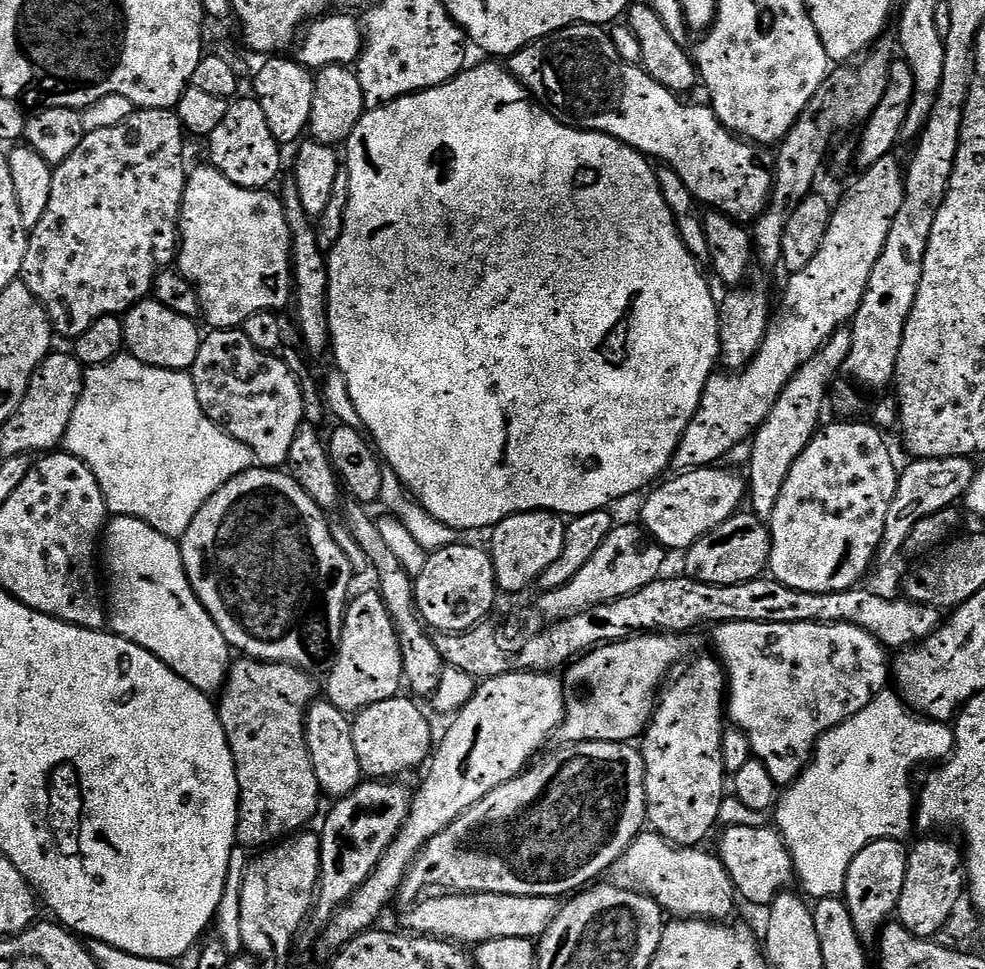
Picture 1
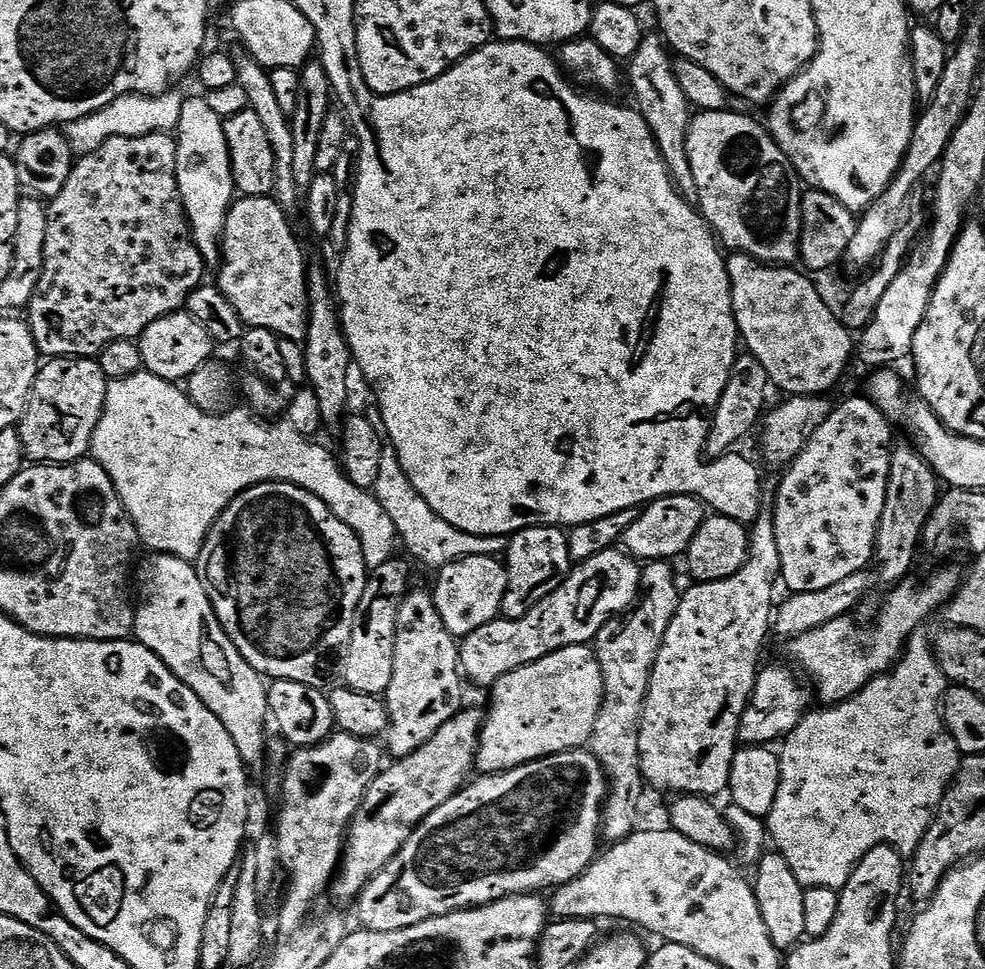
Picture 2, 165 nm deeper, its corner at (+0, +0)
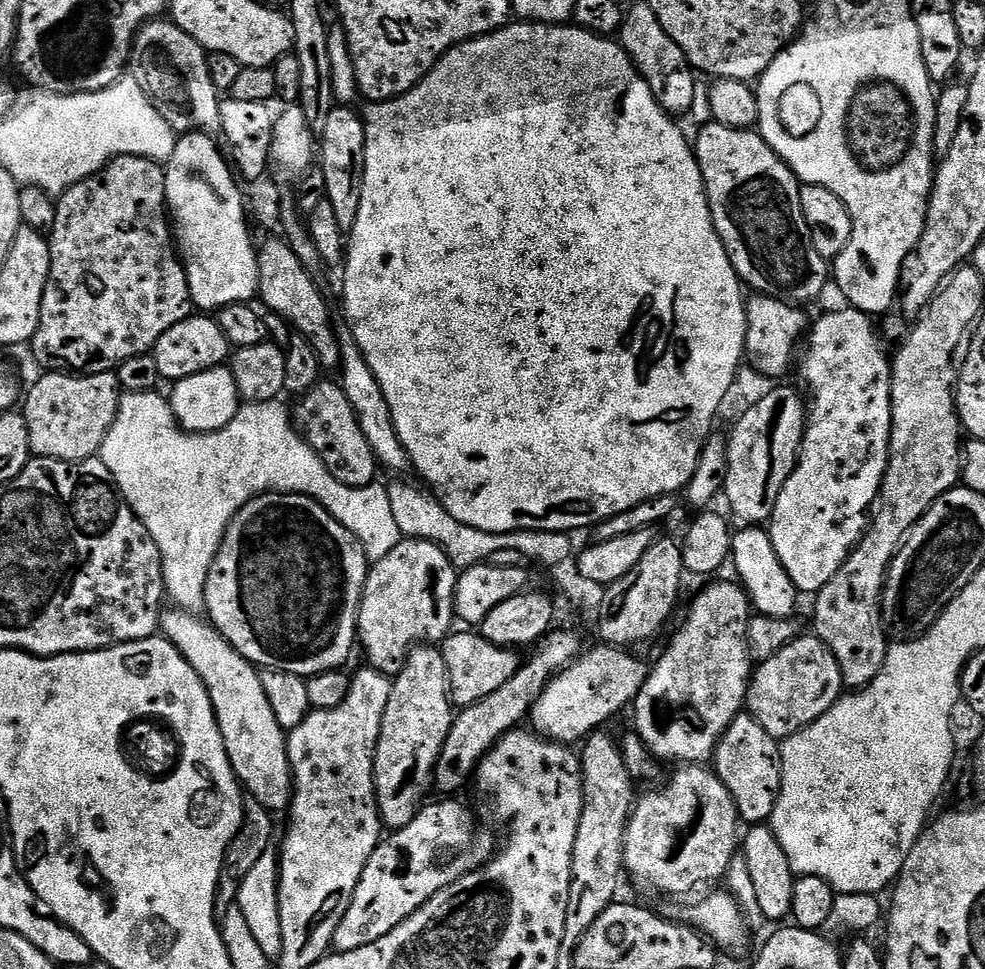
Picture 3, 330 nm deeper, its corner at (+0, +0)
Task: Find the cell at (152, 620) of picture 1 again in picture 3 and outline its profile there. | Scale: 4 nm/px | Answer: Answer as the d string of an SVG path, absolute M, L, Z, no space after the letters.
M179 610L171 611L165 611L160 617L162 635L184 655L186 662L190 662L190 666L206 686L228 757L232 763L232 770L240 781L243 791L269 812L279 814L282 811L283 813L292 802L292 767L288 761L288 741L285 729L280 728L278 718L274 718L274 710L270 710L270 702L266 702L266 690L262 690L260 672L246 657L238 654L238 650L230 647L227 640L212 627L211 623L205 622L196 614Z

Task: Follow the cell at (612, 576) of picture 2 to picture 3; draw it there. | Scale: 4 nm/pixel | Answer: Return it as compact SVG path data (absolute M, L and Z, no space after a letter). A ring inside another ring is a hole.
M472 630L453 631L442 642L446 674L448 675L448 691L453 705L457 709L469 708L474 702L486 698L486 694L494 694L501 686L506 686L510 678L521 666L522 660L513 649L499 648L486 637ZM473 632L473 633L472 633Z

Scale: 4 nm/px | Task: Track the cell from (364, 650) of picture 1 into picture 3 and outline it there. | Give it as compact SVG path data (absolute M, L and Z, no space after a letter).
M401 539L398 546L394 546L394 550L390 550L390 554L386 554L386 558L375 561L368 569L368 577L364 583L362 590L362 598L360 599L360 613L356 619L356 634L358 637L359 647L364 647L364 656L367 667L378 670L382 675L394 678L404 669L404 663L408 661L408 653L417 646L436 646L450 635L454 628L454 617L456 615L456 607L454 606L454 594L456 593L456 577L458 569L448 561L448 555L441 548L434 546L425 540L409 540Z

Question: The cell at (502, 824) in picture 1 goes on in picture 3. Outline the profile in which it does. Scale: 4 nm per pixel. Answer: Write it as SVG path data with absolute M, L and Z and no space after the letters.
M444 798L441 804L426 804L417 811L405 828L393 831L389 840L388 837L381 839L374 854L370 854L370 862L366 862L366 870L362 870L362 878L354 890L354 898L342 922L338 922L338 930L334 930L332 952L349 952L362 946L370 946L370 942L378 942L378 938L390 934L390 930L410 918L410 914L426 906L426 902L430 902L430 898L434 898L438 890L458 882L458 878L476 872L488 863L488 840L476 829L471 814L462 805L455 804L452 798Z

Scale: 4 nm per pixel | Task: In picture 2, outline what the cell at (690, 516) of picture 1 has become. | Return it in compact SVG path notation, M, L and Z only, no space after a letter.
M664 496L654 500L641 511L640 517L626 530L622 537L623 551L640 562L662 560L675 561L675 556L687 553L694 534L704 524L706 508L695 496Z

